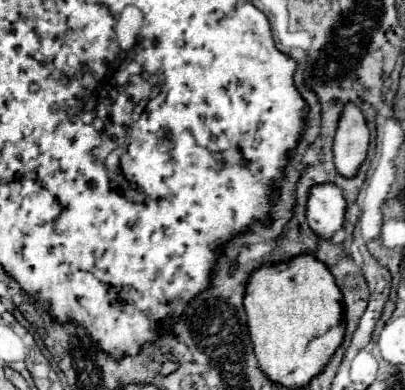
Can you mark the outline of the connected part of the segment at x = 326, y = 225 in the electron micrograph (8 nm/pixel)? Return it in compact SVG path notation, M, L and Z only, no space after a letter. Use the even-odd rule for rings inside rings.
M332 182L310 186L306 202L306 222L322 238L332 238L342 228L346 200Z

